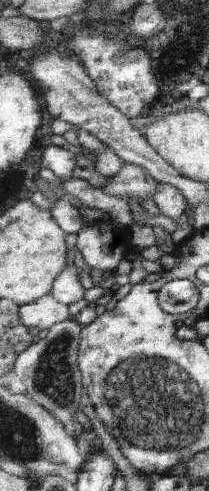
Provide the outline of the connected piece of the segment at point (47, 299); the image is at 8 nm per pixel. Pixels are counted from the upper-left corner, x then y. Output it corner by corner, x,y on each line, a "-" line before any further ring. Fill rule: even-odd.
53,294
45,295
43,298
20,306
21,323
27,325
36,334
41,335
47,332
54,324
70,320
69,304
59,302

